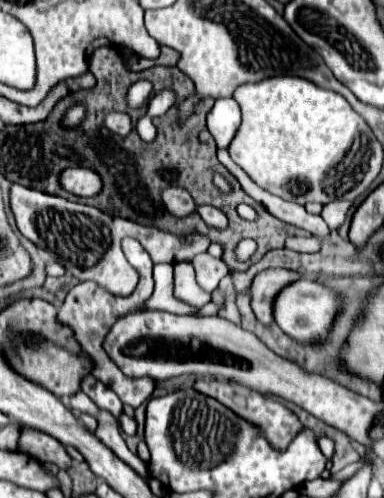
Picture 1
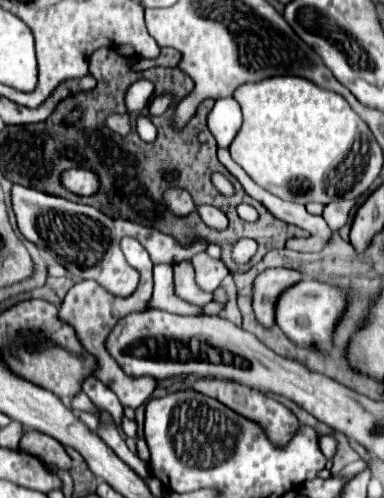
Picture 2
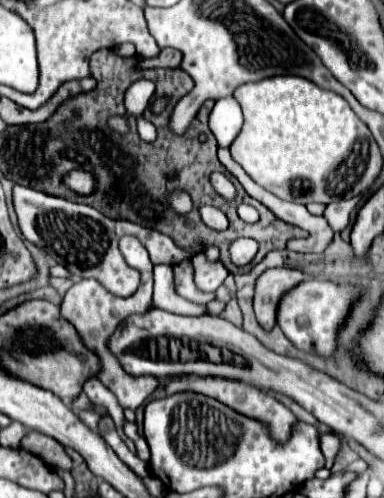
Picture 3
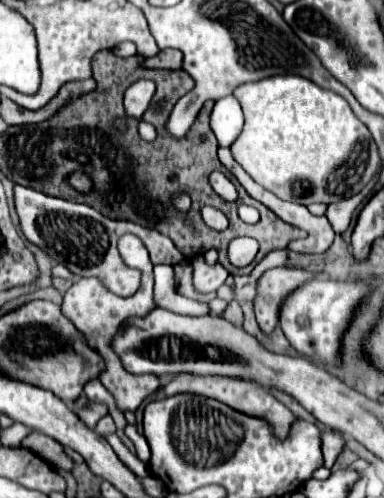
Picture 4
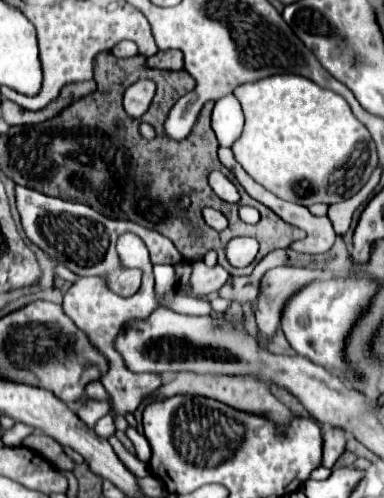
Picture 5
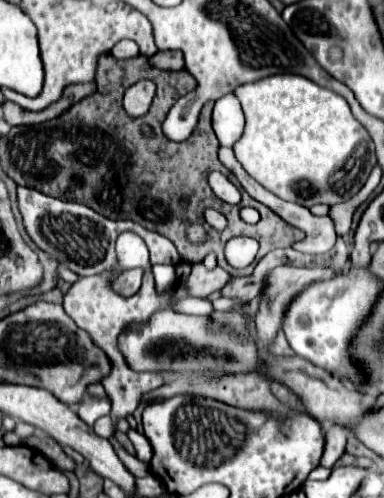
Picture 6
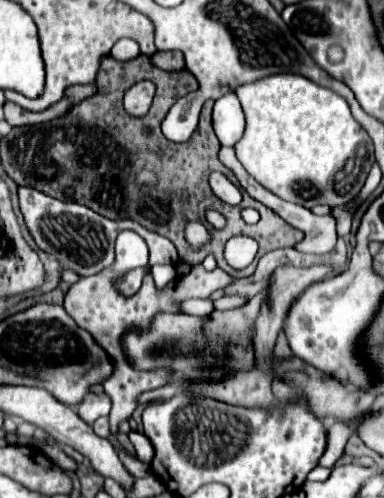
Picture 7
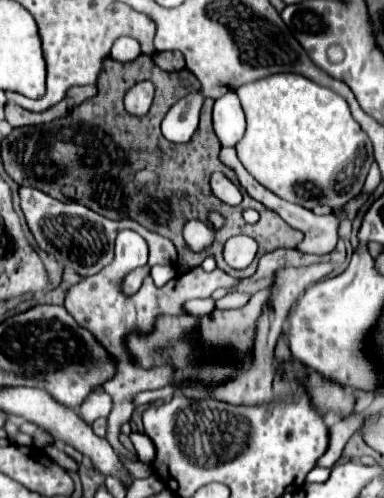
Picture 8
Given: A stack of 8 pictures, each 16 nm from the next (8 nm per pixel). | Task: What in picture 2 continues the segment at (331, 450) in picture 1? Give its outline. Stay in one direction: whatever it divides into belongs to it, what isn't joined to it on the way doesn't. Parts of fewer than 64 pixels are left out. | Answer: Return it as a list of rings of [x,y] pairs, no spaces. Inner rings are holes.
[[[320,436],[320,450],[326,456],[326,466],[330,470],[333,465],[333,458],[337,450],[337,441],[332,436]]]

